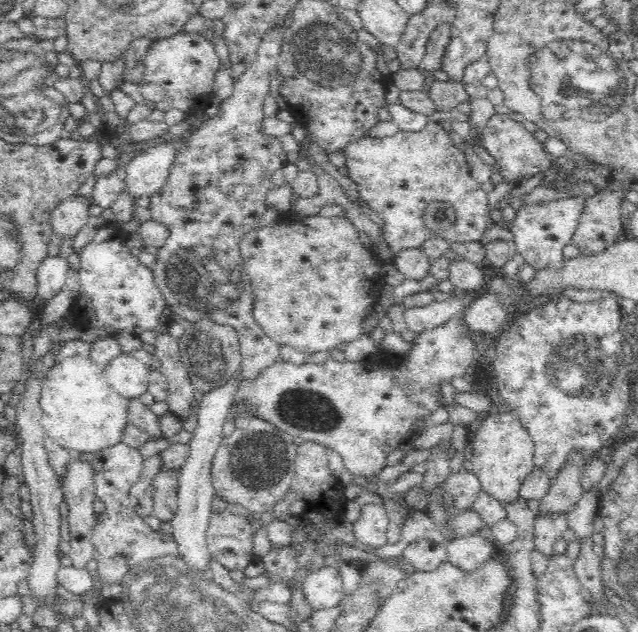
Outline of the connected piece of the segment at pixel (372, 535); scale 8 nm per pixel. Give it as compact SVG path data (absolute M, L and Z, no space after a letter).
M366 502L361 505L358 518L352 523L354 538L368 546L386 543L388 517L382 502Z

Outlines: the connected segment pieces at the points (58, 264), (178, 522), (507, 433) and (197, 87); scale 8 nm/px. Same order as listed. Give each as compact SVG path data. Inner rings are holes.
M58 255L44 257L36 269L35 299L44 305L50 302L63 287L68 269L66 259Z
M240 377L231 379L217 390L208 391L201 401L200 408L196 414L196 428L191 433L190 458L180 467L181 476L179 479L179 492L177 495L177 509L172 515L171 526L173 528L172 537L177 542L177 552L194 567L207 570L207 560L211 555L207 547L207 522L212 510L212 500L216 491L213 486L211 468L215 453L222 442L222 428L226 422L229 412L231 398L234 397L235 388L240 382Z
M513 412L488 413L469 429L468 442L472 450L467 456L473 474L481 483L481 489L504 502L519 495L526 476L533 472L535 444L532 435Z
M201 32L192 34L176 33L166 38L158 38L144 57L145 74L142 81L156 81L164 86L166 96L162 102L143 102L137 84L130 81L122 82L118 89L122 90L130 100L143 103L150 110L167 111L171 108L182 110L187 114L196 112L208 104L212 96L214 77L220 66L220 60L208 35Z

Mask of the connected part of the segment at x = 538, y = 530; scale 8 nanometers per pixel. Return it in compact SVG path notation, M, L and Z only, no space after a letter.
M565 514L537 516L535 522L534 552L550 558L555 554L554 546L562 540L563 532L568 528Z

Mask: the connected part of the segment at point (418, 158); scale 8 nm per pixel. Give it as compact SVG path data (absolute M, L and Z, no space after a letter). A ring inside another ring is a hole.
M428 119L417 131L400 130L392 136L384 138L362 136L353 143L343 147L343 167L348 170L356 184L359 194L368 206L368 210L377 212L384 220L383 232L390 244L392 254L404 247L418 247L426 239L444 238L448 242L480 241L486 218L487 194L480 188L481 184L472 177L464 154L438 123ZM432 202L446 202L452 207L455 219L445 227L431 227L425 219L425 210Z

